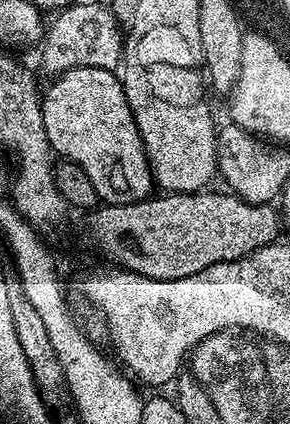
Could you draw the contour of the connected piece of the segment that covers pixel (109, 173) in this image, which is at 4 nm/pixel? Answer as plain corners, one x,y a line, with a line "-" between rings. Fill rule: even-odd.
74,67
63,75
51,78
50,88
41,92
44,133
50,142
51,152
55,156
72,161
84,169
92,189
96,189
103,204
139,203
141,199
151,198
156,184
151,174
150,162
146,160
146,149
134,120
132,109
126,100
126,88
114,71
105,71
95,67

